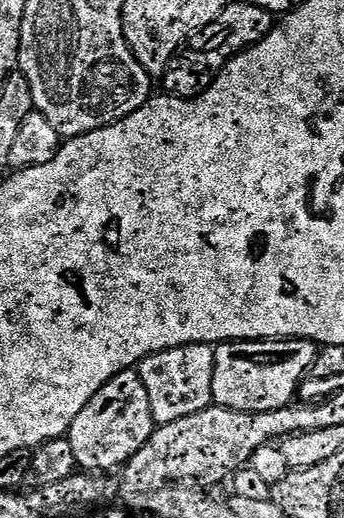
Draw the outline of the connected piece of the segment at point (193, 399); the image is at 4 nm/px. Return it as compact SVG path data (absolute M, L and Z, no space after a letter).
M191 343L181 347L162 349L162 353L147 355L138 364L142 381L150 393L152 415L157 424L173 423L190 413L213 406L214 357L216 347L211 343Z

